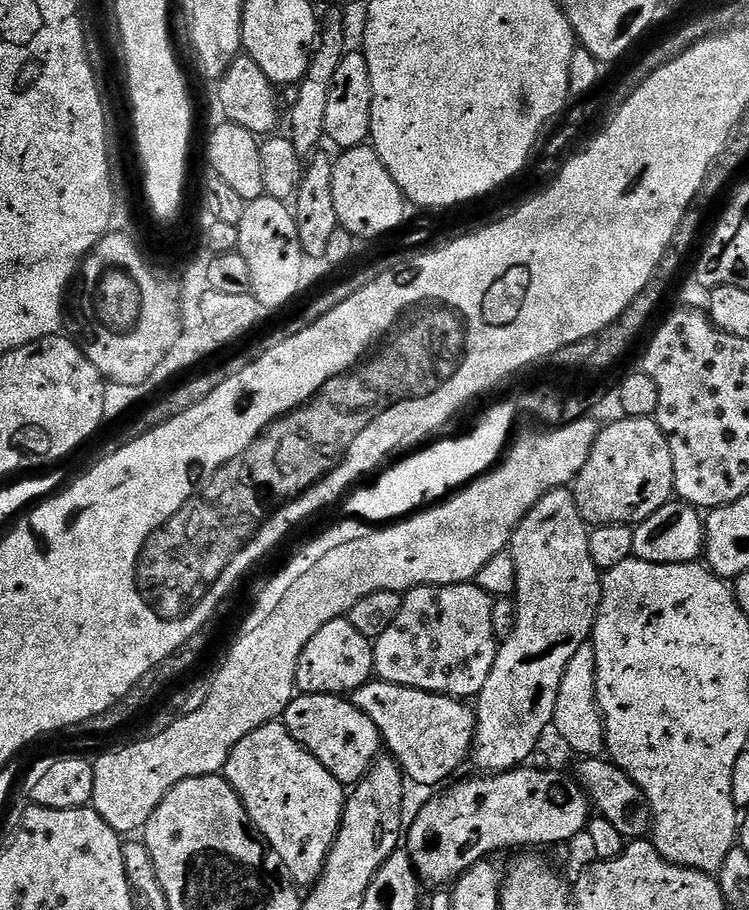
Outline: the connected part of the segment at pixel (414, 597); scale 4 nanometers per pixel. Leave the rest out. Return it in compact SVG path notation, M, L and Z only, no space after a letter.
M475 582L409 588L403 593L398 618L394 618L394 622L390 622L390 626L386 626L383 634L374 641L375 675L391 684L436 692L440 696L479 696L482 686L486 686L486 678L490 678L498 647L492 617L493 603L494 598Z

